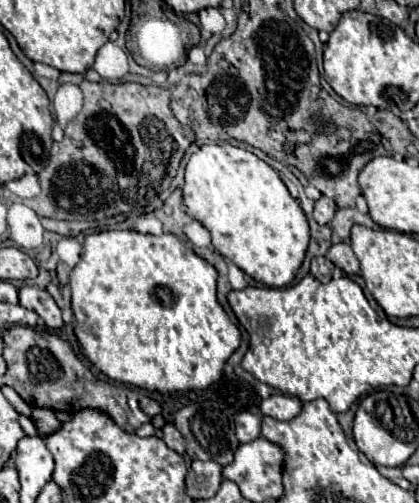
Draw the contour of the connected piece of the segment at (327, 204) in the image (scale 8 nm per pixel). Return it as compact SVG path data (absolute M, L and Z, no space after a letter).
M320 197L314 205L314 219L320 223L320 225L328 225L336 213L336 203L330 199L330 197Z

